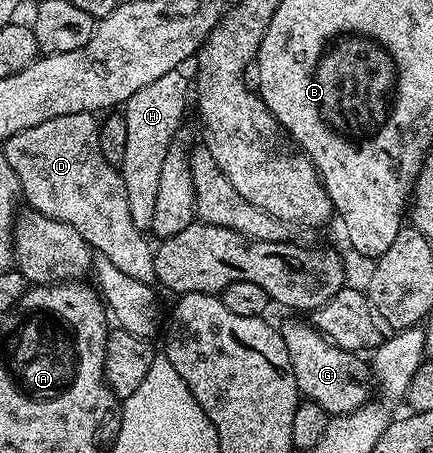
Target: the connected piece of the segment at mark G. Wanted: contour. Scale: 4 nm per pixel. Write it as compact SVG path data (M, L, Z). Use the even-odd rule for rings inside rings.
M308 322L280 324L279 330L283 337L283 345L287 345L289 370L295 373L298 392L308 402L322 407L330 417L346 415L370 402L369 383L371 387L371 367L366 360L365 363L361 360L362 356L358 352L339 349L334 343L329 342L324 335L319 334Z

